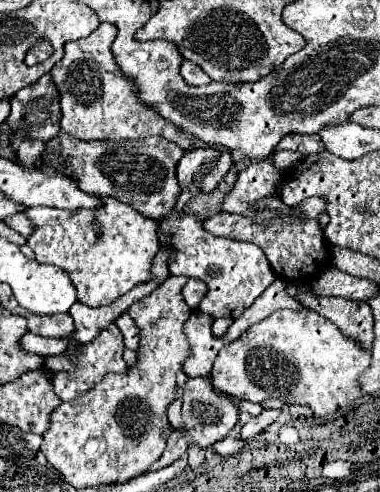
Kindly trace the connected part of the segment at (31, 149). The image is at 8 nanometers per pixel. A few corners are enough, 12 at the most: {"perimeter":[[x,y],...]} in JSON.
{"perimeter":[[22,140],[16,152],[22,168],[34,170],[42,140]]}

